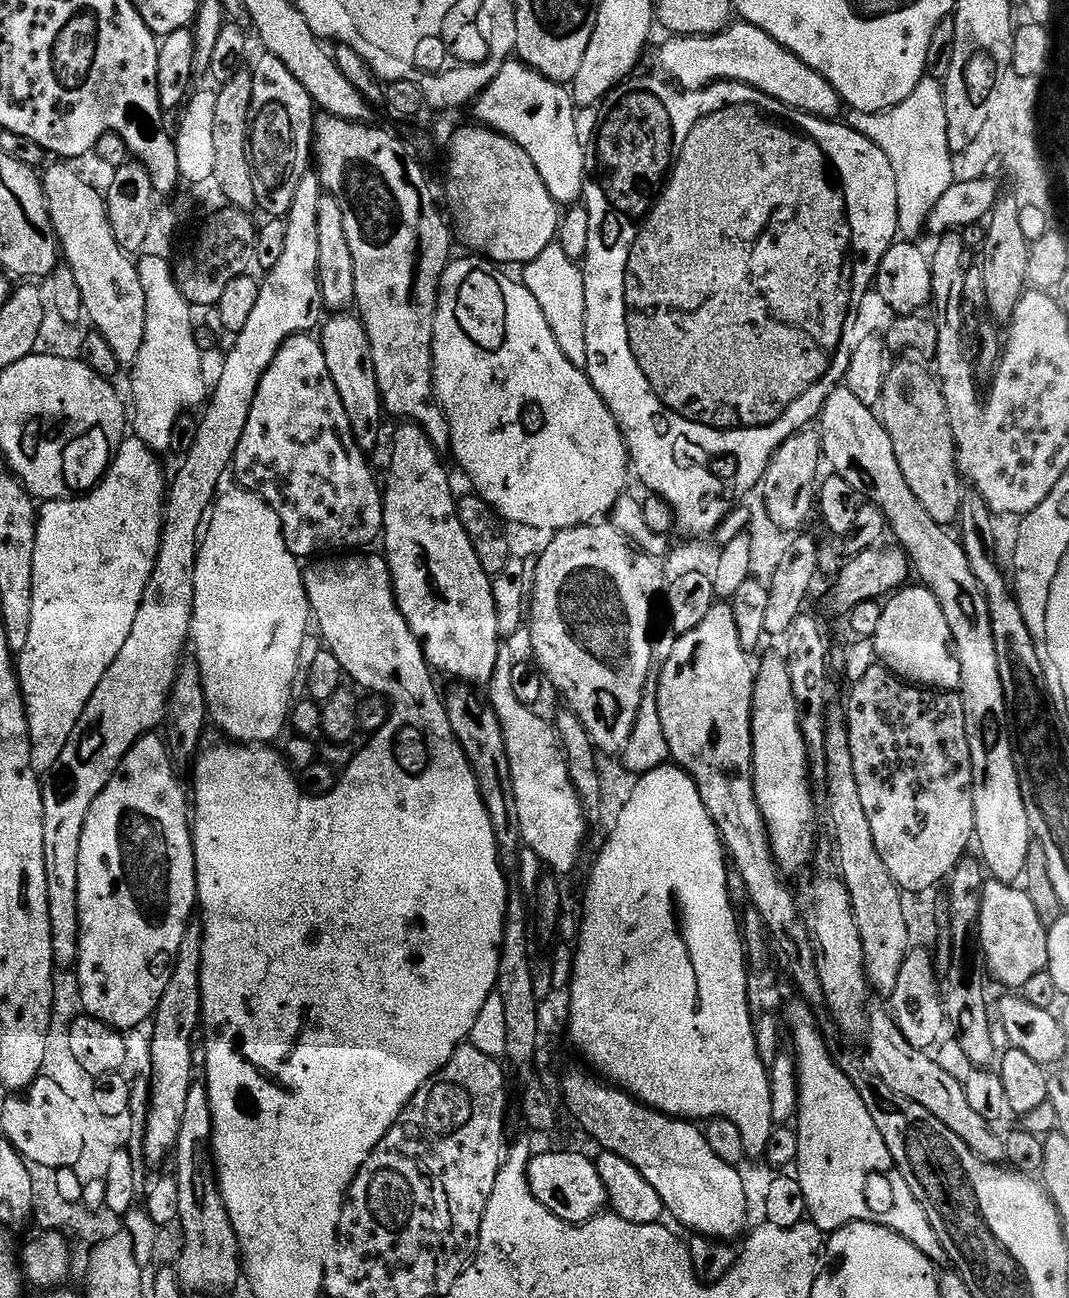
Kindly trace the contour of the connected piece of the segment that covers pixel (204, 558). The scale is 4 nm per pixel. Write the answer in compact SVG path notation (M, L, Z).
M232 486L232 489L227 492L227 490L221 491L219 493L218 499L213 503L210 509L210 515L206 520L206 531L202 536L202 543L200 545L200 553L198 554L198 558L196 559L196 573L194 574L194 610L192 611L192 631L190 633L190 644L191 647L196 647L196 656L194 656L194 662L200 668L200 681L204 683L204 697L206 698L206 702L208 703L208 715L210 717L211 723L213 725L217 724L218 727L221 728L222 731L225 732L227 739L232 742L239 742L245 746L268 746L273 742L272 740L276 740L280 735L283 734L284 728L286 732L286 725L290 720L290 709L293 707L294 701L292 698L292 687L294 686L294 674L298 670L298 654L302 650L302 642L309 635L308 632L308 624L310 628L310 609L308 607L308 595L306 594L306 586L304 585L304 573L302 571L302 564L297 557L292 556L290 554L290 550L286 546L286 542L284 541L284 531L282 530L282 526L280 525L280 519L278 518L278 514L275 510L273 510L270 505L268 505L261 496L256 495L255 492L250 492L246 488L242 488L239 486Z

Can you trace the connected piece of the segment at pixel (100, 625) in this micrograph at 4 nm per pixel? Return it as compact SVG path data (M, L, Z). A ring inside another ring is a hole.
M125 439L116 449L104 479L86 498L49 500L39 509L30 636L26 648L18 654L20 692L28 715L32 765L37 773L48 774L55 769L74 726L78 726L78 718L82 718L94 690L98 690L98 682L118 658L130 630L134 630L134 618L138 618L138 606L156 565L160 532L164 529L166 476L164 480L156 460L157 453L141 440Z

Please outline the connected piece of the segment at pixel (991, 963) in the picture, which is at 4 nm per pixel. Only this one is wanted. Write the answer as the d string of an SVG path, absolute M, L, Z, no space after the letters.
M987 879L983 890L982 910L980 911L979 931L984 935L996 936L998 942L996 948L985 947L984 962L987 962L989 970L1004 984L1009 984L1009 989L1016 990L1019 984L1028 984L1036 975L1043 973L1048 967L1049 960L1049 936L1047 925L1042 923L1041 916L1034 907L1034 902L1025 889L1015 885L1002 883L1000 880Z

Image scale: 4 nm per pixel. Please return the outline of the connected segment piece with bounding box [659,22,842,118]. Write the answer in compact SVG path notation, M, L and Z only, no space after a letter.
M732 22L722 32L717 32L714 36L682 36L679 38L668 38L668 41L660 48L660 68L659 71L663 73L669 81L675 82L683 91L699 92L702 88L709 88L711 84L719 84L721 82L731 82L734 84L749 84L751 88L756 88L762 94L766 94L770 98L774 98L778 102L782 102L788 108L797 112L807 112L809 116L818 116L821 118L836 118L842 109L842 101L838 93L834 90L834 86L826 78L822 78L822 74L818 74L810 66L806 66L806 62L802 62L790 50L786 50L774 38L770 38L770 34L766 34L758 26L749 24L747 22Z

